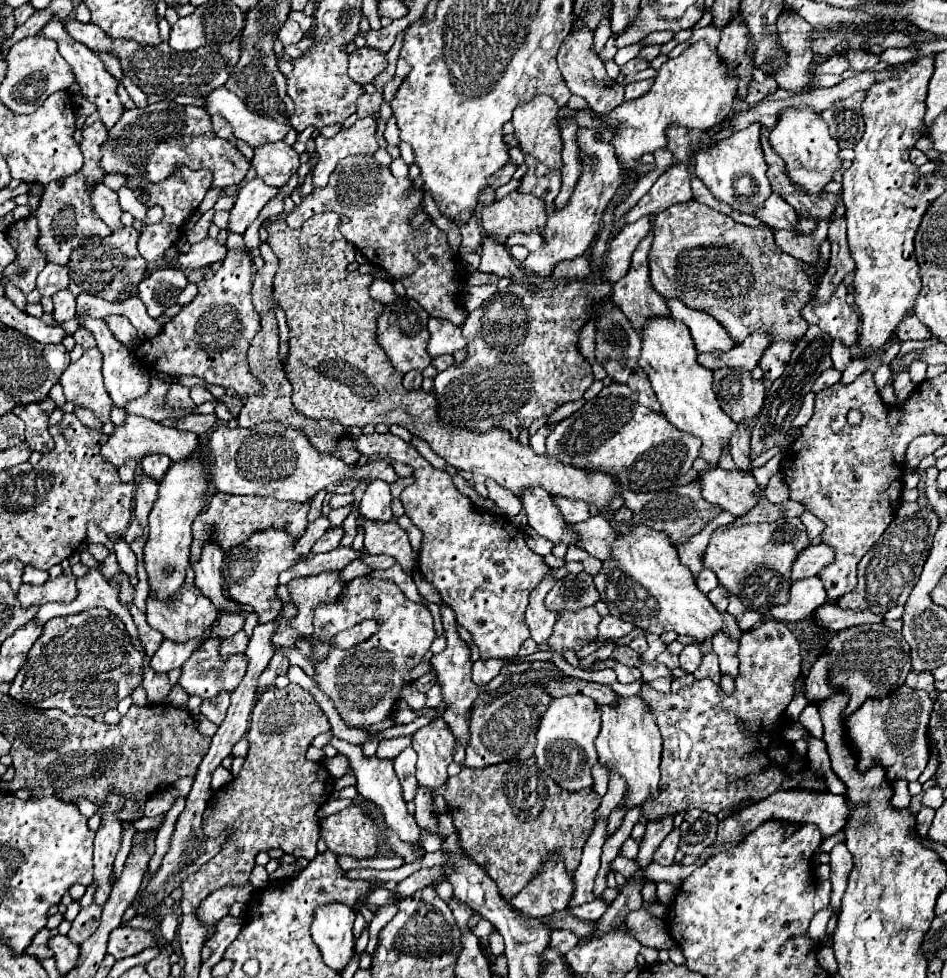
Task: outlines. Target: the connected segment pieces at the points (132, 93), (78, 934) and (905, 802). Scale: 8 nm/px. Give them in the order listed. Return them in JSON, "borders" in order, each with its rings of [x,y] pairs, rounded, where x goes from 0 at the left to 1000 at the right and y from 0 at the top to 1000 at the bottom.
{"borders":[[[[131,76],[131,80],[129,80],[129,86],[145,110],[153,110],[156,108],[155,97],[143,87],[133,76]]],[[[97,924],[93,928],[87,928],[84,935],[80,937],[80,941],[76,943],[72,959],[82,967],[89,961],[93,961],[99,955],[99,951],[103,949],[103,945],[106,945],[106,933],[108,933],[108,928],[101,926],[101,924]]],[[[957,798],[945,799],[944,808],[944,813],[940,819],[942,825],[946,827],[960,825],[963,814],[959,810],[959,800]]]]}

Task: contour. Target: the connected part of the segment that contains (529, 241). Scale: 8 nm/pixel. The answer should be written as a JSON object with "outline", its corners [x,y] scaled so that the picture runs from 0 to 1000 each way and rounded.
{"outline":[[[560,237],[560,239],[541,239],[536,243],[536,252],[543,252],[543,249],[551,249],[560,258],[566,258],[574,249],[574,243],[570,239],[566,239],[566,237]]]}

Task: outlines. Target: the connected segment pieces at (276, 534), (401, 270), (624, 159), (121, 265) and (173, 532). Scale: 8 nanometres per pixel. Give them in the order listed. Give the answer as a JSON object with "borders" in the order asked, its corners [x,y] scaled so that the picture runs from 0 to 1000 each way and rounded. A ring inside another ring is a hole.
{"borders":[[[[283,540],[277,544],[270,544],[264,548],[262,554],[245,560],[237,569],[237,583],[234,591],[241,595],[241,607],[249,611],[249,616],[258,620],[266,620],[272,628],[272,636],[287,636],[291,630],[291,599],[294,599],[294,587],[302,581],[306,581],[310,575],[315,575],[319,569],[310,564],[308,548],[304,548],[296,540]]],[[[367,160],[359,164],[351,176],[346,190],[342,194],[329,194],[329,198],[302,221],[302,229],[317,233],[327,221],[353,215],[359,223],[365,223],[359,227],[361,241],[374,249],[389,268],[408,274],[416,286],[427,290],[429,303],[437,305],[454,323],[488,333],[492,327],[492,317],[486,309],[488,288],[479,286],[479,280],[486,278],[486,270],[473,252],[471,239],[456,227],[450,227],[444,235],[431,231],[446,198],[444,194],[431,196],[431,192],[433,182],[414,180],[412,172],[399,168],[395,160]]],[[[743,41],[731,45],[727,51],[722,51],[716,59],[705,61],[695,72],[695,78],[691,80],[691,88],[684,96],[680,96],[676,102],[657,104],[642,117],[627,119],[625,110],[615,110],[604,117],[604,125],[610,127],[610,131],[627,131],[631,133],[631,141],[648,147],[650,162],[659,170],[659,178],[667,184],[674,182],[676,162],[680,157],[691,157],[693,153],[701,153],[705,149],[703,133],[707,127],[720,129],[724,133],[748,133],[769,121],[775,108],[777,98],[777,80],[769,80],[769,72],[760,63],[758,53],[750,51]],[[640,123],[650,123],[653,129],[646,131],[640,127]]],[[[127,233],[112,243],[95,243],[89,252],[80,254],[72,270],[72,278],[74,278],[72,297],[78,303],[91,299],[116,309],[133,307],[137,303],[139,292],[144,292],[156,278],[156,268],[152,268],[152,264],[146,260],[144,254],[146,243],[148,237],[144,233]]],[[[201,468],[194,472],[184,472],[167,499],[167,511],[158,524],[158,548],[152,556],[152,583],[156,587],[158,605],[169,616],[182,616],[184,605],[194,597],[201,556],[203,556],[203,532],[218,517],[220,509],[220,485],[215,481],[215,468]]]]}

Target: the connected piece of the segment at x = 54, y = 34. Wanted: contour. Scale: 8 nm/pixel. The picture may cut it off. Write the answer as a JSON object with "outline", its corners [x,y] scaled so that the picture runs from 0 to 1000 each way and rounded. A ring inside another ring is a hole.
{"outline":[[[51,22],[51,27],[46,27],[46,31],[42,31],[42,37],[46,39],[55,39],[59,41],[61,45],[61,53],[65,55],[65,59],[76,67],[78,76],[80,76],[80,82],[84,86],[84,94],[103,108],[103,117],[106,117],[106,123],[110,125],[112,131],[118,131],[122,127],[122,123],[127,121],[127,117],[131,115],[131,108],[125,100],[125,94],[122,94],[122,82],[118,76],[112,74],[110,65],[106,63],[106,59],[93,51],[93,47],[89,47],[87,43],[80,43],[78,39],[74,39],[68,31],[68,25],[65,22]]]}

